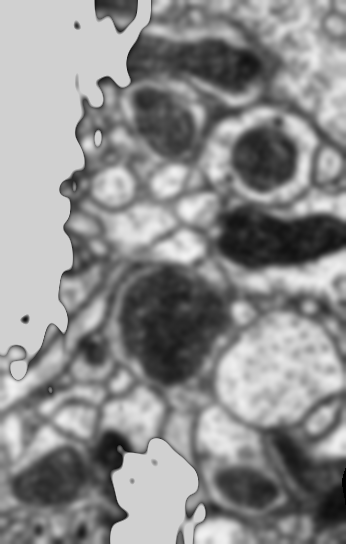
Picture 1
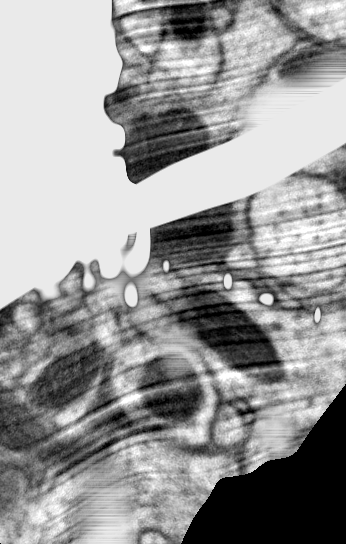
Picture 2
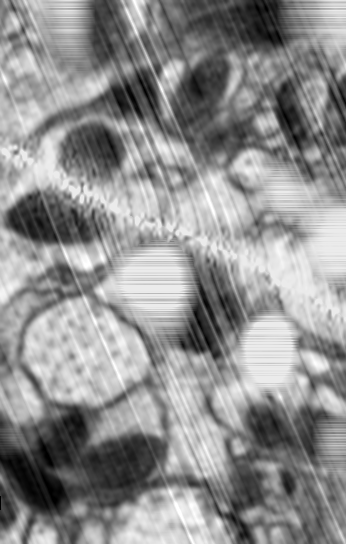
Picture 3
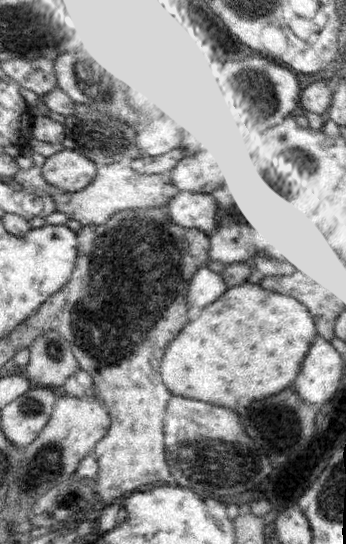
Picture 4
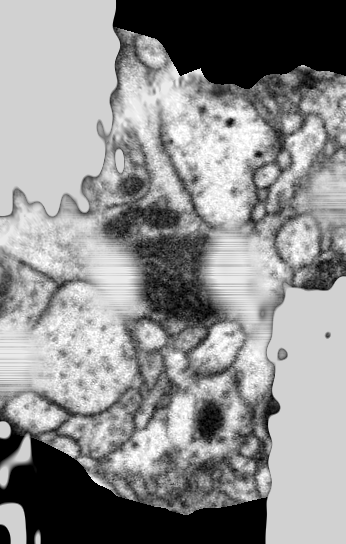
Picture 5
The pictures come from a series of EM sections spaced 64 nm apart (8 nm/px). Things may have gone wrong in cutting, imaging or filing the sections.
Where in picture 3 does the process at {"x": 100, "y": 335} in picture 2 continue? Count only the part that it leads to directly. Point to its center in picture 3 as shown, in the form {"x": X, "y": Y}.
{"x": 169, "y": 150}

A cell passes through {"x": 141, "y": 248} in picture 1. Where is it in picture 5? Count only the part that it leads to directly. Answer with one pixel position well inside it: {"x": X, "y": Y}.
{"x": 269, "y": 279}

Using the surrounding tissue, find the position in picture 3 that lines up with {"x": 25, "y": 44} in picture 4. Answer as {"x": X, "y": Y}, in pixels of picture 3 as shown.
{"x": 273, "y": 32}

